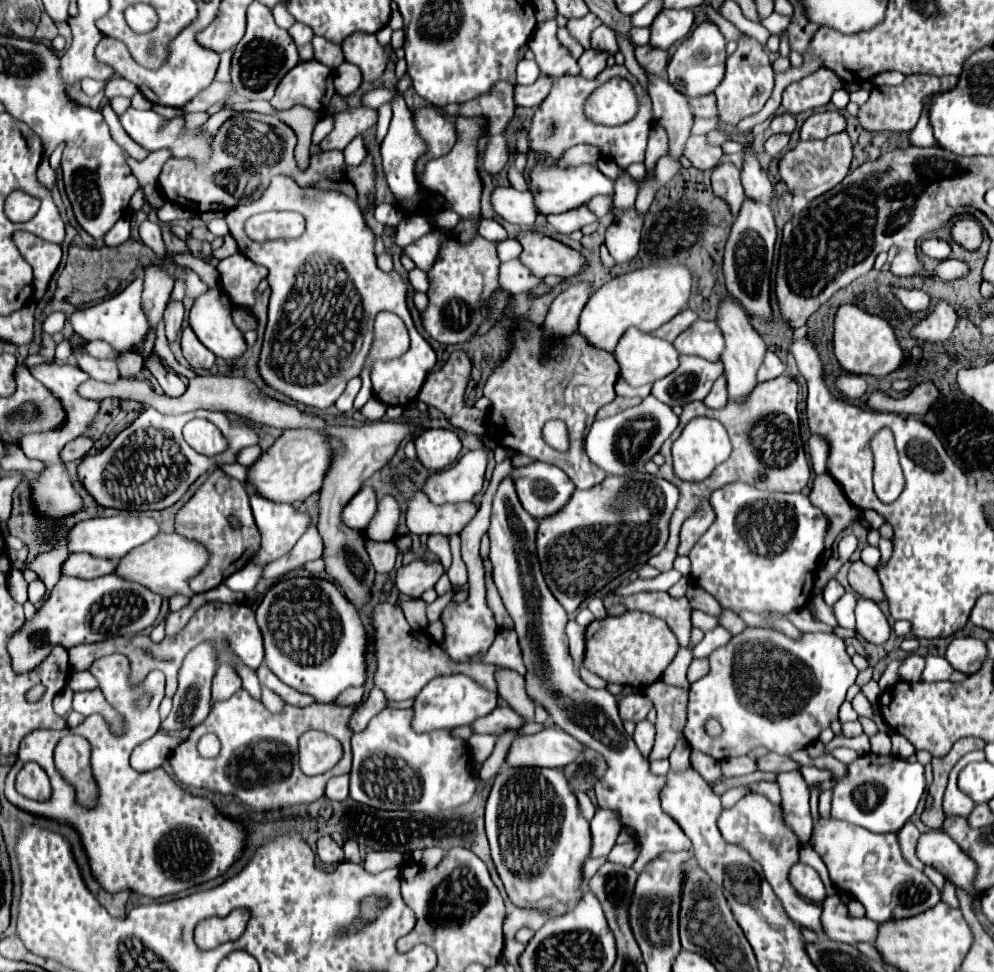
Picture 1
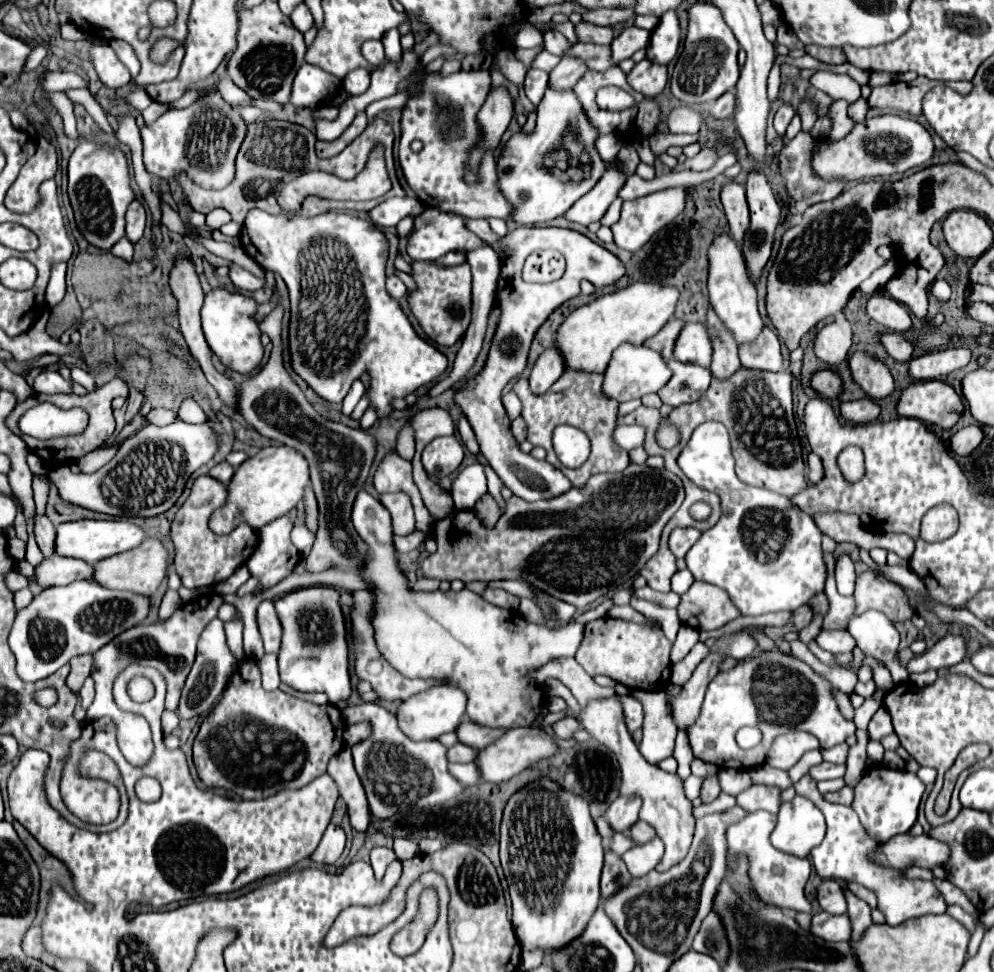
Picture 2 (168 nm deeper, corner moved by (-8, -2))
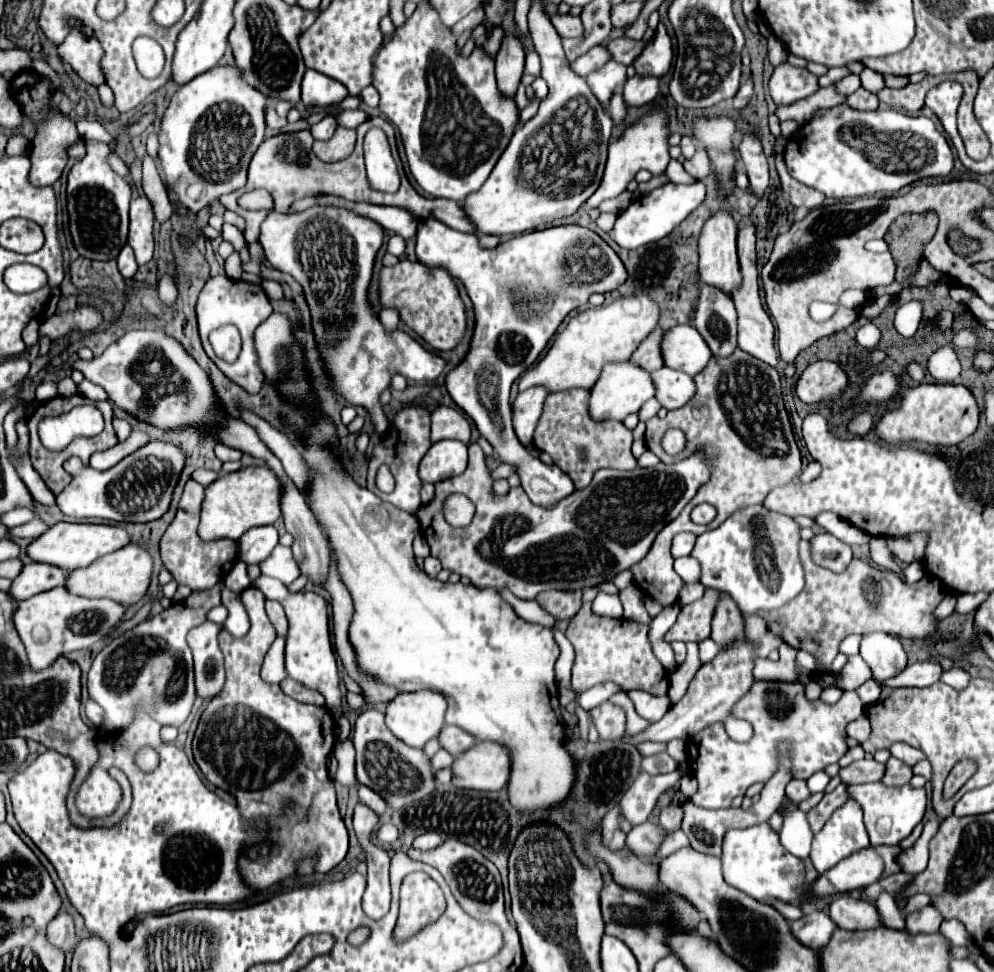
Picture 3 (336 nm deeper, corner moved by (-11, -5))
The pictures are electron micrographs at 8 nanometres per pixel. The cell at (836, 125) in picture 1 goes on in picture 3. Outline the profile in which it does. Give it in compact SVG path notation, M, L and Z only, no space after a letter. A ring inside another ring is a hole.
M859 88L855 94L851 94L851 96L847 98L845 104L851 106L853 110L865 112L865 110L875 110L875 108L879 106L879 100L877 100L877 96L875 96L873 92L867 92L865 88Z

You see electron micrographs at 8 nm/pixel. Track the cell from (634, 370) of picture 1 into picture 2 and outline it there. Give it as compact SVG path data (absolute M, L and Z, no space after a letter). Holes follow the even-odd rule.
M624 343L612 353L612 359L610 359L608 369L604 373L602 393L608 399L624 403L624 401L630 401L630 399L640 399L646 393L656 393L658 389L662 389L668 383L670 377L672 377L672 371L666 367L664 359L656 351L652 351L644 345Z

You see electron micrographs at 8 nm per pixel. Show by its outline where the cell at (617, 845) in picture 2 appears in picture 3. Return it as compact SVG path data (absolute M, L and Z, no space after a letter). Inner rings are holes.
M647 820L645 824L639 824L635 826L629 834L627 834L627 840L625 840L625 850L629 850L631 854L639 856L639 858L647 858L651 856L659 844L661 844L661 828Z

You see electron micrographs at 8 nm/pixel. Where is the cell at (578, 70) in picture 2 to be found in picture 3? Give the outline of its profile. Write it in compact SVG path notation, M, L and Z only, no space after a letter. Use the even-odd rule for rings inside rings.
M595 46L587 54L583 54L581 58L577 58L575 62L571 62L571 68L581 78L587 78L587 74L599 70L607 60L609 60L609 52L603 50L603 46Z

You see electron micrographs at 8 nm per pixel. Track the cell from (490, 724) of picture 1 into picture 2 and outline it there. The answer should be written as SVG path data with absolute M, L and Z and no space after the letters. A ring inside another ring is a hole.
M464 717L460 721L460 725L456 727L456 735L458 741L472 747L472 749L484 749L488 747L488 743L494 743L500 735L504 733L504 729L492 729L492 727L484 727L478 723L472 723L468 717Z

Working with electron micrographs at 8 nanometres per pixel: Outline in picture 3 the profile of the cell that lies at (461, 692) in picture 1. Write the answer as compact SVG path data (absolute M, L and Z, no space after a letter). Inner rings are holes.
M431 690L403 692L393 702L389 702L385 712L385 722L389 730L395 734L395 738L405 742L407 746L423 748L431 738L437 738L439 730L445 726L445 710L447 710L447 700L443 698L443 694Z

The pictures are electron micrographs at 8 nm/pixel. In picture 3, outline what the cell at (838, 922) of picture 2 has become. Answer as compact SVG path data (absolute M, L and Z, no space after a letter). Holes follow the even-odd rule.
M817 910L813 914L803 916L801 920L795 920L791 924L791 930L801 944L811 946L813 950L821 950L821 946L827 946L837 926L835 922L831 922L831 918L825 912Z

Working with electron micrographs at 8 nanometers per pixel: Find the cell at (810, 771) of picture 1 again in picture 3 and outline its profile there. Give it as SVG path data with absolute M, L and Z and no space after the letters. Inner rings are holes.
M855 746L855 748L849 748L847 750L847 754L839 760L839 766L849 766L851 762L855 762L855 760L861 760L863 758L863 748L861 746Z

